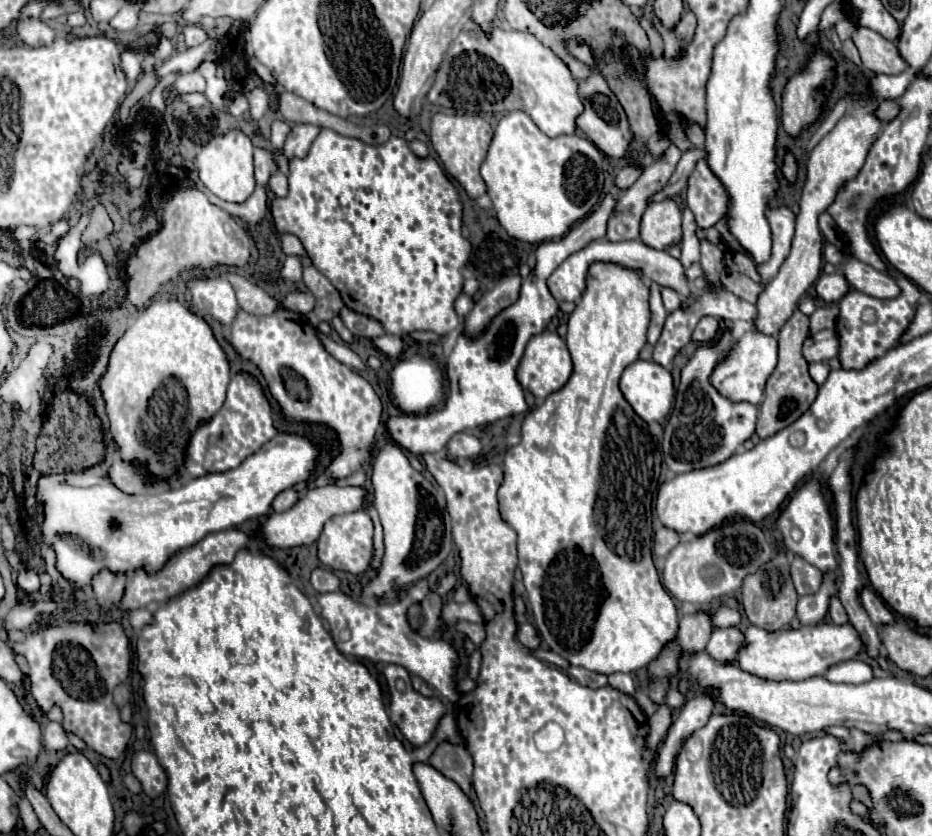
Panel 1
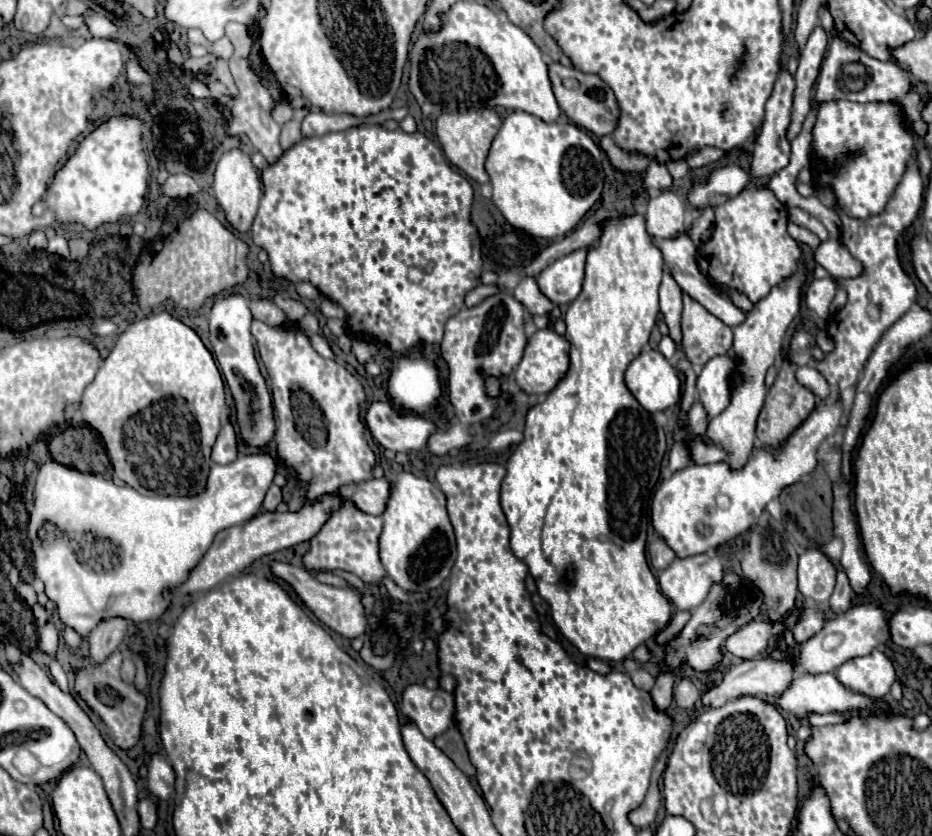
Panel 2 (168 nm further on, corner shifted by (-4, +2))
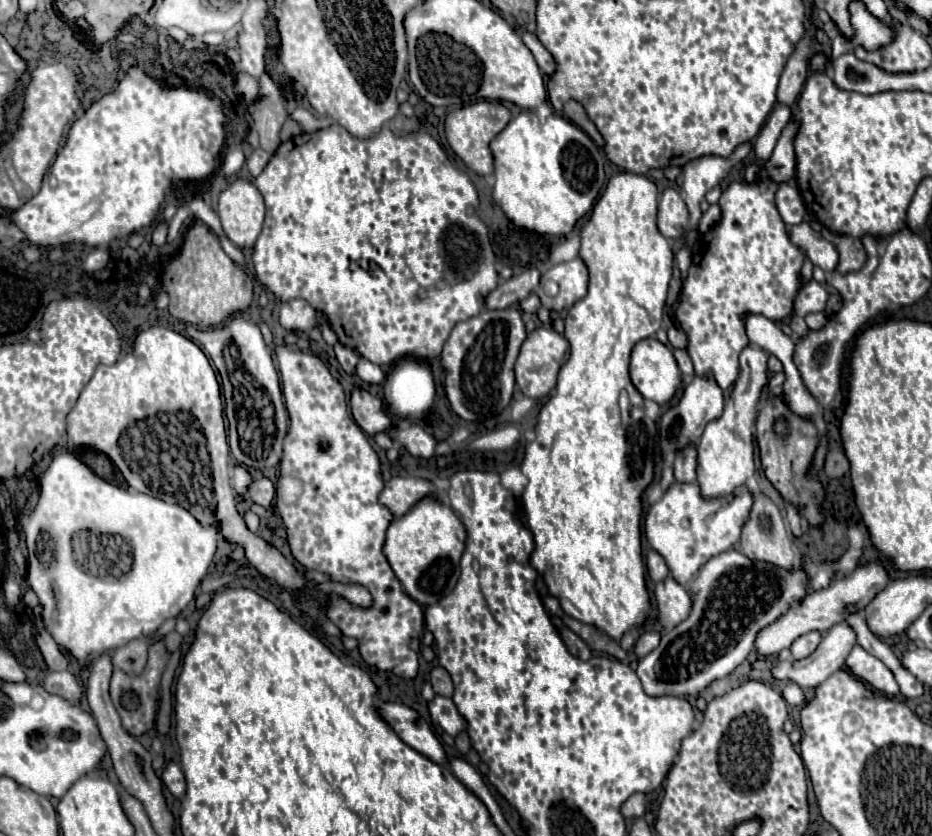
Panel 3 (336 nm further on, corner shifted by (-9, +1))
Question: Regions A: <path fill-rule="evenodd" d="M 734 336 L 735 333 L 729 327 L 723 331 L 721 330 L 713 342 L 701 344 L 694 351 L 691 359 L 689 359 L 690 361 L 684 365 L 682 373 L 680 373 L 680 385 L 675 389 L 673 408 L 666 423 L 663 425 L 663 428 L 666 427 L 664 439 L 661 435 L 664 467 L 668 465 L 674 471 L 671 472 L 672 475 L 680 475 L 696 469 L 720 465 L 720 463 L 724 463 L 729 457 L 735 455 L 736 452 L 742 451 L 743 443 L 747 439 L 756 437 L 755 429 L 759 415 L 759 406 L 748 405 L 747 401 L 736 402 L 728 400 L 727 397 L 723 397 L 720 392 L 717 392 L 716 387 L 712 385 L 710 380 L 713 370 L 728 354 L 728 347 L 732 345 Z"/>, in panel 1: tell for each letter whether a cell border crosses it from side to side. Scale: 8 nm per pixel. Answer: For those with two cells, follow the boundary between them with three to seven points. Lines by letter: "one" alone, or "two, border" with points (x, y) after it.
A: one

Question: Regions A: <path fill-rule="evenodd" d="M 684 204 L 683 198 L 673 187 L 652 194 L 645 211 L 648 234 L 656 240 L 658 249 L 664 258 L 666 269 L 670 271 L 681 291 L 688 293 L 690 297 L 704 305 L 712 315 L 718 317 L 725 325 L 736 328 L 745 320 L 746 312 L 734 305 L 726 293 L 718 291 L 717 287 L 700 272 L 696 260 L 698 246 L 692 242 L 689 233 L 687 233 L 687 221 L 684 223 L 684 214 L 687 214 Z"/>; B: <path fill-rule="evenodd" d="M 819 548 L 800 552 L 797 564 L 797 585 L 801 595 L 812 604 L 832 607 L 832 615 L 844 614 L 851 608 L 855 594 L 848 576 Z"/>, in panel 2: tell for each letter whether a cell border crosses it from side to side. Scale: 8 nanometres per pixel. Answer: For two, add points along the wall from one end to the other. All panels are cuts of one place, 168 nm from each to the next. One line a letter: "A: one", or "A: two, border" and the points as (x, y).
A: two, border (685, 230), (671, 238), (655, 239)
B: two, border (838, 566), (836, 568), (835, 585), (827, 605)

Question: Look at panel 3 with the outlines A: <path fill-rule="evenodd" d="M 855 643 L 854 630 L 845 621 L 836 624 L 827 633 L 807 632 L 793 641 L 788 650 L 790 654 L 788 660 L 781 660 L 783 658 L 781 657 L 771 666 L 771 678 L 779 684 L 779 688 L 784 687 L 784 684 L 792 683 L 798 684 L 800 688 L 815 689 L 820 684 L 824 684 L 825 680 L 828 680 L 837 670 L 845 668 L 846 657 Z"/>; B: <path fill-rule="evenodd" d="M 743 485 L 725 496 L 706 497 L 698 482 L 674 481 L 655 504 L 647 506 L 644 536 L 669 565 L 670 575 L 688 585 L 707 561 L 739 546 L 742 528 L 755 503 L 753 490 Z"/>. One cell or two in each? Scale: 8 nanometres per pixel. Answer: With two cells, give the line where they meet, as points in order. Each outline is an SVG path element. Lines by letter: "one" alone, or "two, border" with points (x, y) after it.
A: two, border (823, 633), (816, 648), (805, 657), (796, 659), (790, 656)
B: one

